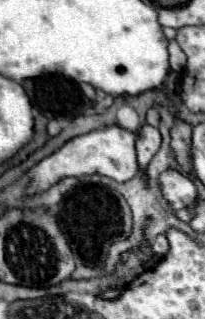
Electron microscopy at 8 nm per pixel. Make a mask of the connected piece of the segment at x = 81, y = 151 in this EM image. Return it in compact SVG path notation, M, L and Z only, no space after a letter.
M109 125L105 129L73 137L61 149L57 149L53 155L49 155L41 163L37 163L31 171L27 171L25 179L29 181L29 191L31 193L45 191L63 177L81 177L81 175L95 175L95 173L111 177L119 183L129 181L139 171L135 139L137 139L137 133L127 131L119 125Z

